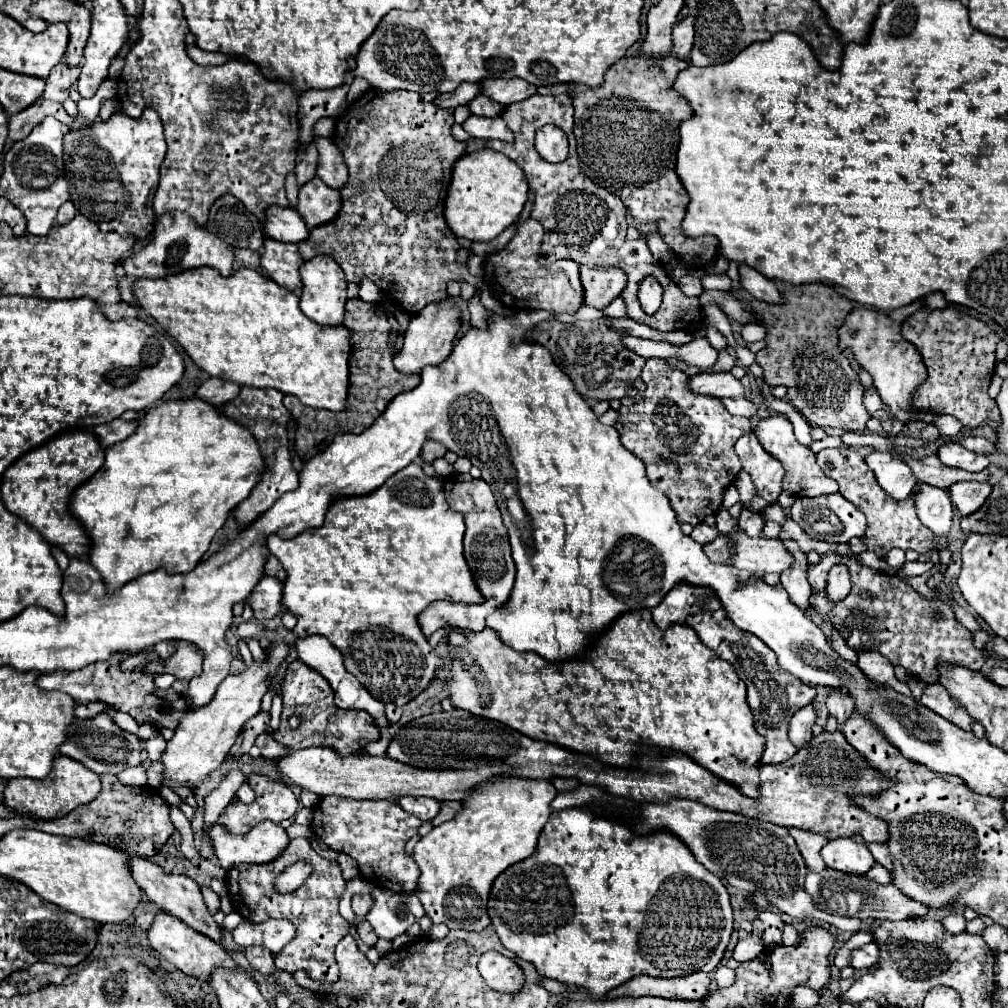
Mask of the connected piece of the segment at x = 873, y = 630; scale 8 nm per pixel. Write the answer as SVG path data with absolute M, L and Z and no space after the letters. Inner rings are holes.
M828 552L820 564L810 565L807 579L812 587L812 608L840 630L850 648L878 650L894 666L904 666L926 684L938 682L936 666L940 662L960 664L972 670L980 670L986 662L984 652L974 646L972 634L956 620L952 610L954 599L940 588L936 588L938 597L928 600L898 576L880 574L878 570L860 570L860 562L856 562L854 556L840 556L836 552ZM836 564L846 564L852 576L852 590L842 602L832 602L826 594L828 572ZM934 612L940 612L942 618L932 618Z

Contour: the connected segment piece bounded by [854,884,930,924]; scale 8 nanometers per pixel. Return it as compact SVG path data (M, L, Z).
M878 884L874 890L862 892L864 896L874 896L876 900L864 900L864 908L856 912L856 918L862 918L862 922L870 924L874 920L906 920L906 918L928 918L930 908L924 902L914 902L912 898L906 898L894 884Z

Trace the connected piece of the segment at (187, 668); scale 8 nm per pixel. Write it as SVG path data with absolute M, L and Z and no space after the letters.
M176 640L172 642L174 644L174 654L166 660L158 660L158 662L148 662L144 666L144 670L148 674L162 674L162 672L168 672L168 674L174 674L176 678L184 678L184 680L192 680L194 676L198 676L202 672L202 660L204 660L204 654L198 646L190 644L190 642L182 642L182 640Z

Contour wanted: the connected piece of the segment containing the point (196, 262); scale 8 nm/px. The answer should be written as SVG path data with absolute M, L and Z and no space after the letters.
M164 214L158 218L156 228L154 228L154 238L150 244L146 244L138 254L128 256L122 262L122 268L126 276L130 278L162 278L162 276L174 276L190 268L200 268L200 266L210 266L216 268L222 276L232 274L232 262L234 254L232 248L226 246L220 238L208 234L202 226L192 222L186 214Z

